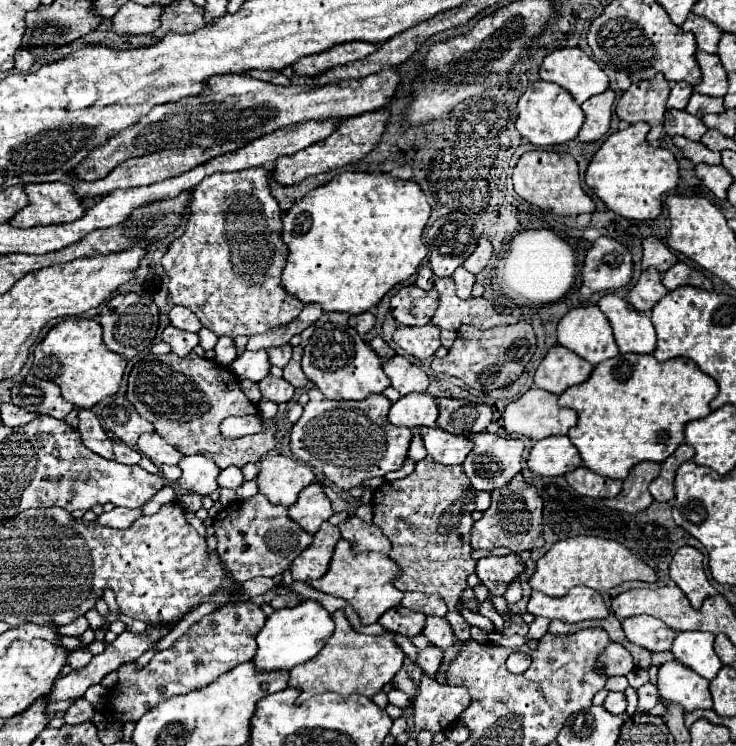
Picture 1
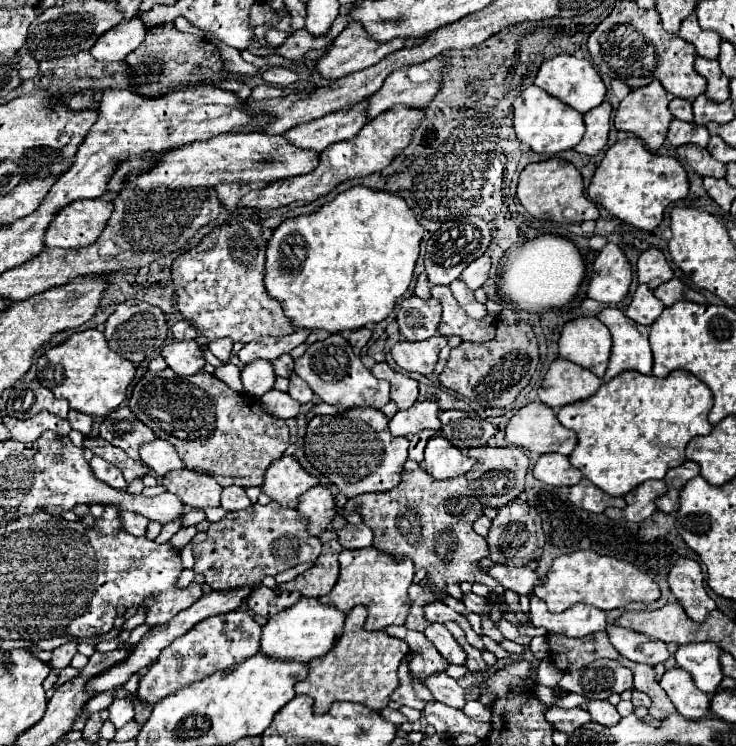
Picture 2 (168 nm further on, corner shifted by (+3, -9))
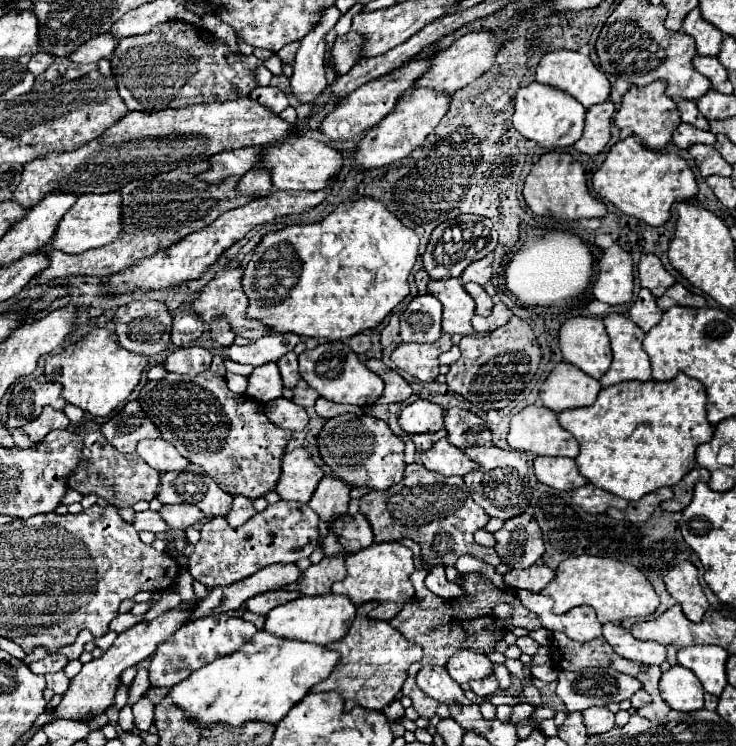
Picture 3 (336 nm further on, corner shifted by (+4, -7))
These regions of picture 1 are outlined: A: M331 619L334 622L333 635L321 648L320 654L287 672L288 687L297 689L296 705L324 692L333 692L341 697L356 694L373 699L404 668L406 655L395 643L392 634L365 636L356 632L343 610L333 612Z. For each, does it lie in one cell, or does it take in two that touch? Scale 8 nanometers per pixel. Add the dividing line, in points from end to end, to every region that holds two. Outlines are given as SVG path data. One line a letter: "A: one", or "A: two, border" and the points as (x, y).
A: one

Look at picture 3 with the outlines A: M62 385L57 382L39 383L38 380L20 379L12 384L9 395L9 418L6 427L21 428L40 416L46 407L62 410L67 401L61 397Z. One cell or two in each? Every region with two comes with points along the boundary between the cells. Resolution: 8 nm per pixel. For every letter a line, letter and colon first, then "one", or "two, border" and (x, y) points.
A: one

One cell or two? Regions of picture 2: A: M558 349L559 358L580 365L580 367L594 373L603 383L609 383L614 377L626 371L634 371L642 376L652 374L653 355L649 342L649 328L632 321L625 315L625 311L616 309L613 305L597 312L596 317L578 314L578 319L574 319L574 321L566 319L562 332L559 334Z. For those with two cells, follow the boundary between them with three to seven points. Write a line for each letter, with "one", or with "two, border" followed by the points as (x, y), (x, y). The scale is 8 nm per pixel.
A: two, border (597, 315), (609, 331), (611, 339), (610, 356), (602, 379)

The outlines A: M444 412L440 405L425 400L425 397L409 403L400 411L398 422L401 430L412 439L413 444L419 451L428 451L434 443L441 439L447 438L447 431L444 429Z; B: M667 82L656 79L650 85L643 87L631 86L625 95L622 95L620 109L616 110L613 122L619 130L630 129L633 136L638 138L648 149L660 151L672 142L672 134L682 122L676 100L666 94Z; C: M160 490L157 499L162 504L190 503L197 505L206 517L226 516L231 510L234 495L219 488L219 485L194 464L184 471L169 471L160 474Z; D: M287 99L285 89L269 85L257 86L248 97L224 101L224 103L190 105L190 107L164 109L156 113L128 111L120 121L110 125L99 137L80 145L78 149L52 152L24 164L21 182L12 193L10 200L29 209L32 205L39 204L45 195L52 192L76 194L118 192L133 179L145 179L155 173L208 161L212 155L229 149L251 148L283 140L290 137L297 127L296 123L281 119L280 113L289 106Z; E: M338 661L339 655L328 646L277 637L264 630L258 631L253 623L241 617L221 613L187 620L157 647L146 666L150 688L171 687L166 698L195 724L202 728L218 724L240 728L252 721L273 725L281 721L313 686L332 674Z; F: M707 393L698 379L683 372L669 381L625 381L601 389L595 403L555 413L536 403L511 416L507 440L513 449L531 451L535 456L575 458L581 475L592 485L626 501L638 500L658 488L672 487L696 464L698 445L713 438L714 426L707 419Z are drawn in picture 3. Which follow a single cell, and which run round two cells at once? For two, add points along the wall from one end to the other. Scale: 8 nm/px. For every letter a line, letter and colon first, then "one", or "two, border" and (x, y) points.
A: two, border (443, 428), (419, 432), (409, 437)
B: one
C: one
D: two, border (248, 97), (260, 102), (272, 112), (279, 114)
E: two, border (258, 631), (234, 652), (219, 656), (211, 662), (203, 664), (171, 687)
F: two, border (557, 414), (557, 421), (578, 444), (578, 452), (575, 458)

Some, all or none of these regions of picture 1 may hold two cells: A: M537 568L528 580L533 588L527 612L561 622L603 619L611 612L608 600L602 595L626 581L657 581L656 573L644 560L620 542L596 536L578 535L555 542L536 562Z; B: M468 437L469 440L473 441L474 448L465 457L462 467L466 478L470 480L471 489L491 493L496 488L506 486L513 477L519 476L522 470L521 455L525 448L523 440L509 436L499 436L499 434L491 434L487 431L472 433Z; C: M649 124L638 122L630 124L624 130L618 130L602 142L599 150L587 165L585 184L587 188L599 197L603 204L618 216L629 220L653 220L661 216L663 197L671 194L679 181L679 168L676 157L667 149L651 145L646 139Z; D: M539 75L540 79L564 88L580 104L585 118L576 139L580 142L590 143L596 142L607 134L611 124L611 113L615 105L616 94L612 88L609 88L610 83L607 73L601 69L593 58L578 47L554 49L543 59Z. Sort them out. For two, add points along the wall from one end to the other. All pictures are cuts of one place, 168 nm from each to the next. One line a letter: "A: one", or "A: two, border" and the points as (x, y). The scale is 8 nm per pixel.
A: two, border (533, 591), (537, 590), (548, 595), (561, 597), (573, 586), (586, 585), (601, 593)
B: one
C: one
D: two, border (608, 88), (591, 95), (580, 105)

